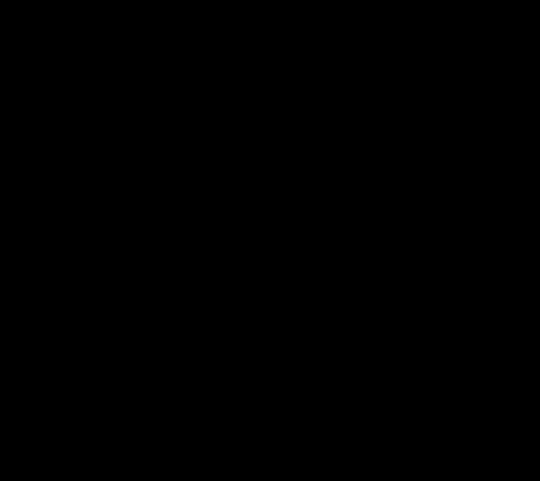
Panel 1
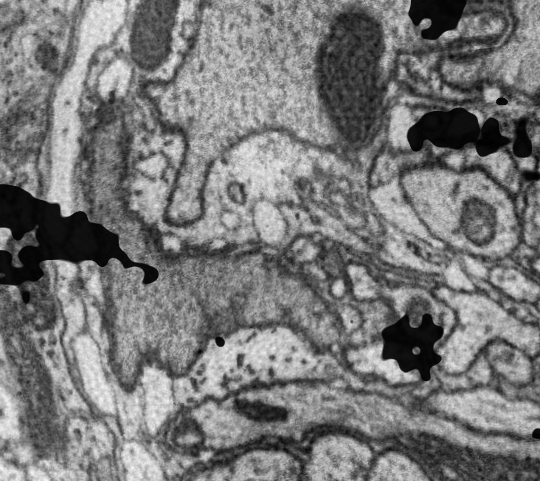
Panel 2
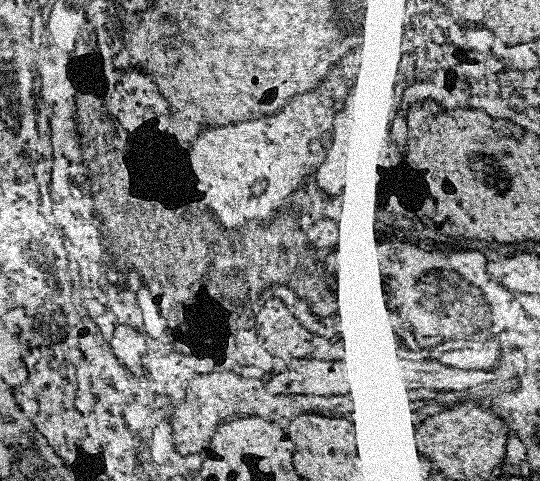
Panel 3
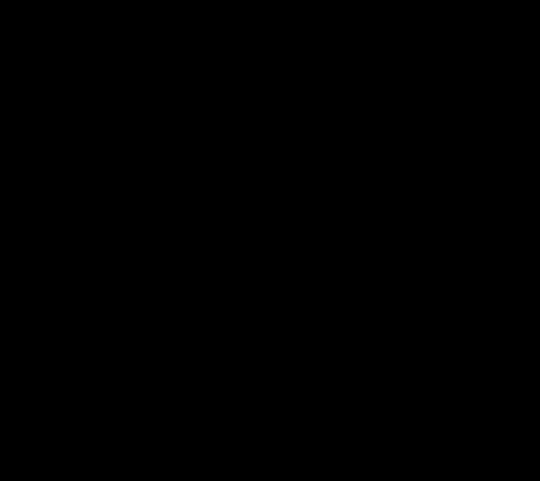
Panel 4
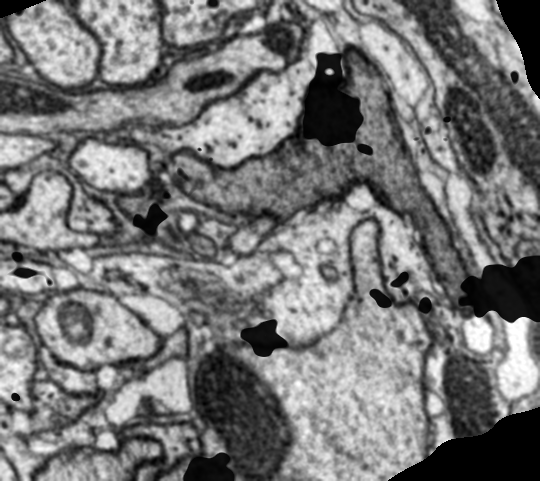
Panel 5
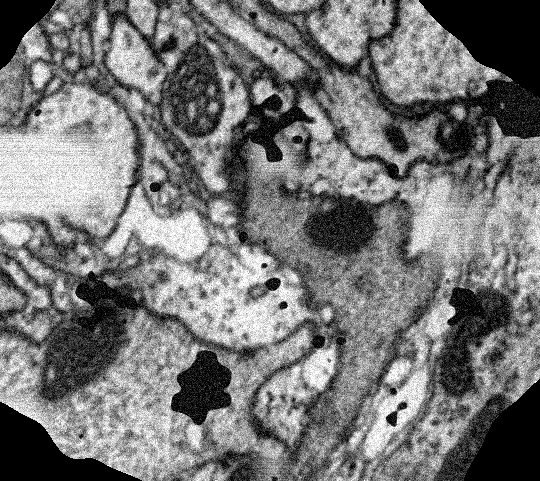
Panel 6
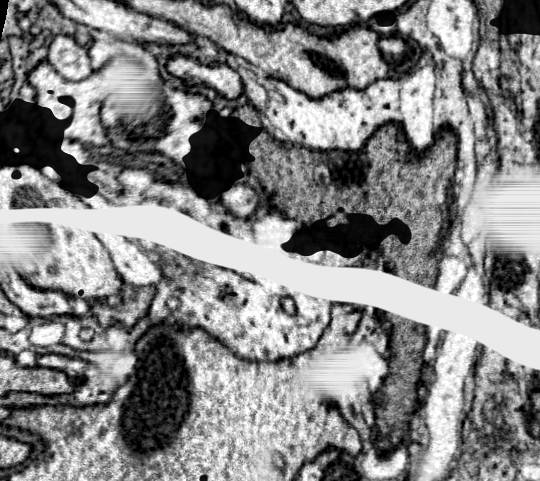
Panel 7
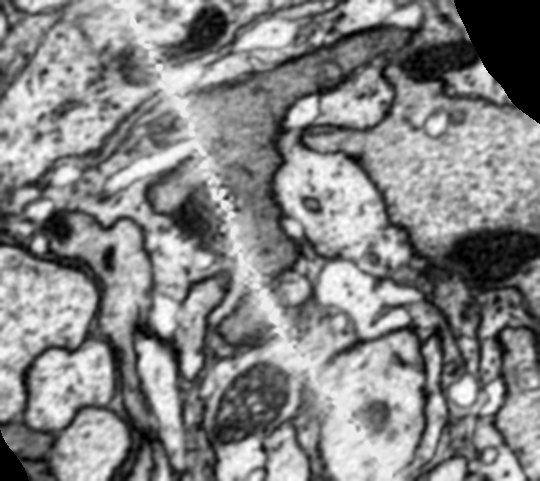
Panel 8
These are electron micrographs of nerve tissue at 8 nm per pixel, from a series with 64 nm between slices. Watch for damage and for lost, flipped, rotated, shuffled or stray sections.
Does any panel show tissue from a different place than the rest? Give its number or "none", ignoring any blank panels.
none

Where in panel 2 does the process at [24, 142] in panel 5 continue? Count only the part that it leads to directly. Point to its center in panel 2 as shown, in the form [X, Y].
[484, 409]

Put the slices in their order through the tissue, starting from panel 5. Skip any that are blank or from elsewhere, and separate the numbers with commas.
5, 2, 7, 6, 8, 3

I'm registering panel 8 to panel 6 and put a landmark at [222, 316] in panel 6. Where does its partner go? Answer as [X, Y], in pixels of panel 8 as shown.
[349, 201]

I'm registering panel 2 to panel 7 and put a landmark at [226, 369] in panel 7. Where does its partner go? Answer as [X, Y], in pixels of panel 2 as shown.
[288, 108]

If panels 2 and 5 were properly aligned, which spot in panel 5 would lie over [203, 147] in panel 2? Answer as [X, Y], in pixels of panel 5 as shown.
[371, 305]

